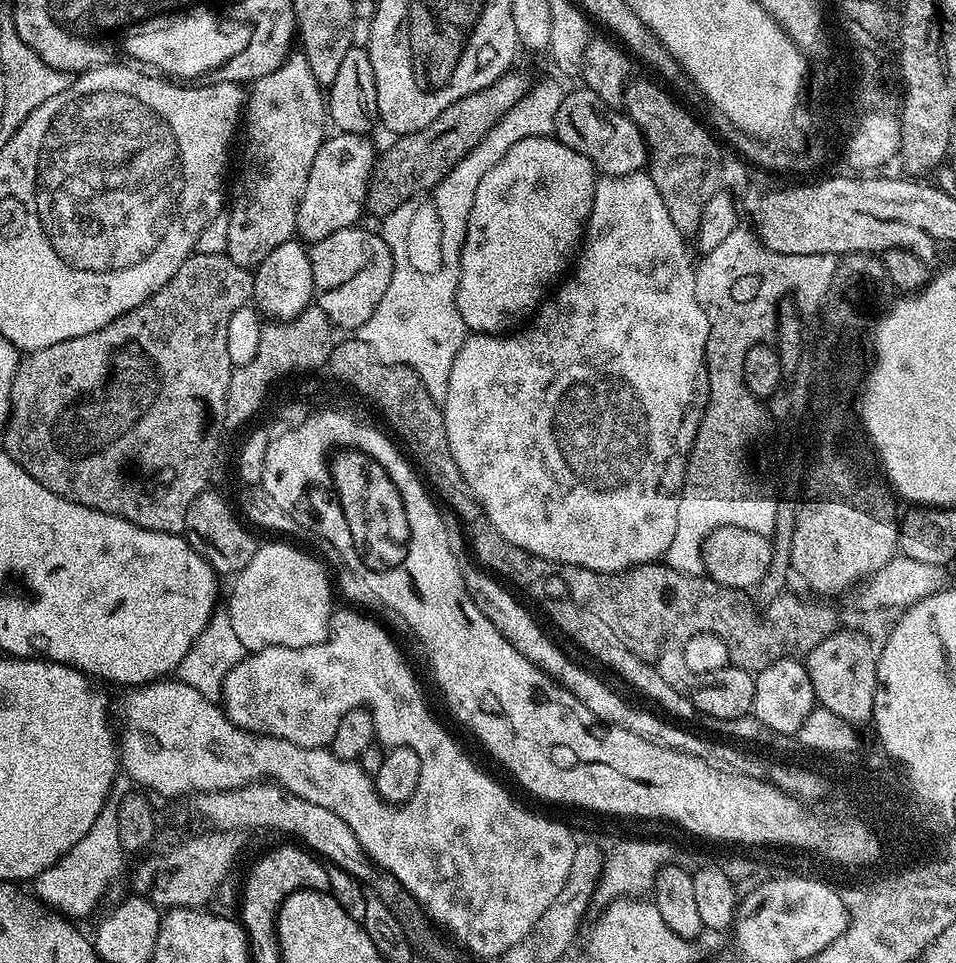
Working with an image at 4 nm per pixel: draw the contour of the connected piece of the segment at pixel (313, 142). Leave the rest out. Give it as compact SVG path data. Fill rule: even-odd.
M293 51L270 74L260 80L251 81L246 92L242 124L244 153L240 156L240 169L237 172L235 169L234 179L230 184L230 207L226 212L226 255L238 262L238 266L254 270L264 261L266 254L270 254L270 250L296 236L298 206L306 190L306 178L310 178L310 166L314 166L314 154L318 154L326 139L326 96L314 74L310 74L310 66L303 51Z

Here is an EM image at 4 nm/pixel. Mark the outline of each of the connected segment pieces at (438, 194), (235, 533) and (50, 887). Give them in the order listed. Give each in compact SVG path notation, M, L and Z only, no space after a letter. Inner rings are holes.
M552 80L533 83L532 91L502 117L494 127L482 138L482 142L470 154L466 154L450 170L450 174L431 193L398 206L388 216L383 217L382 235L390 246L392 255L392 277L390 286L386 286L386 294L382 294L382 302L370 314L370 318L359 328L359 339L364 340L378 354L380 360L387 364L405 364L414 369L422 378L424 385L432 391L432 397L443 401L444 392L448 388L450 366L454 366L454 358L466 339L466 329L462 322L462 314L458 314L456 291L458 290L458 274L460 273L460 255L462 242L466 238L466 222L470 214L470 206L474 206L474 190L478 190L478 182L482 182L482 174L514 146L514 142L522 142L522 138L535 136L552 136L556 127L558 106L562 106L566 88L555 84Z
M205 490L190 502L190 510L186 510L186 526L184 532L188 544L200 557L205 560L217 574L235 574L241 572L254 558L258 547L258 540L255 540L250 533L244 529L245 521L219 496L216 490Z
M108 799L94 826L73 846L57 864L51 864L34 881L34 892L51 909L68 918L88 916L96 903L104 896L104 891L112 884L112 879L124 868L126 853L118 840L117 801Z

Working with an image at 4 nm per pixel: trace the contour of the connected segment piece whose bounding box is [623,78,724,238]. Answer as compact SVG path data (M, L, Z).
M629 79L623 111L640 127L648 144L650 155L646 171L654 186L658 186L674 226L690 238L701 225L706 202L720 190L724 156L711 134L680 104L682 102L674 100L663 83L652 80Z

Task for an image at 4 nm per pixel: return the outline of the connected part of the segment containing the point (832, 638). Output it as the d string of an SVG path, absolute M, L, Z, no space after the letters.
M838 630L822 638L822 642L818 642L818 646L814 646L814 650L810 650L806 657L806 667L814 686L817 705L830 710L830 714L838 714L838 718L848 724L867 725L872 718L876 693L877 659L877 649L872 649L871 642L860 632Z

